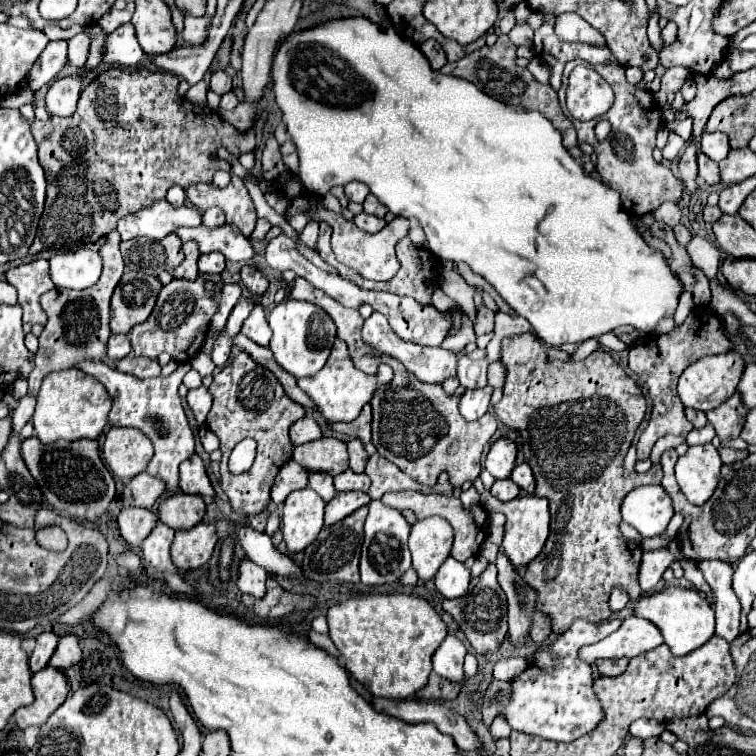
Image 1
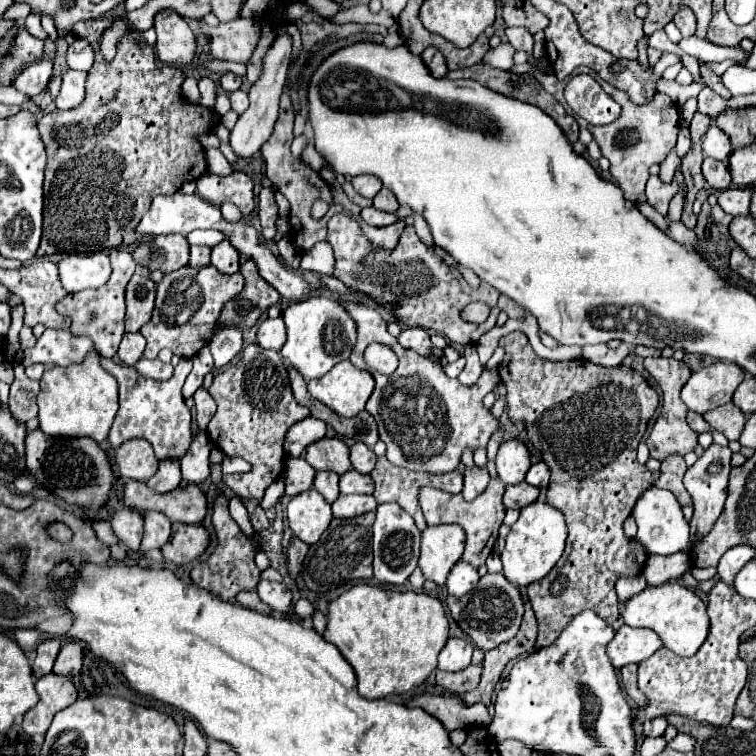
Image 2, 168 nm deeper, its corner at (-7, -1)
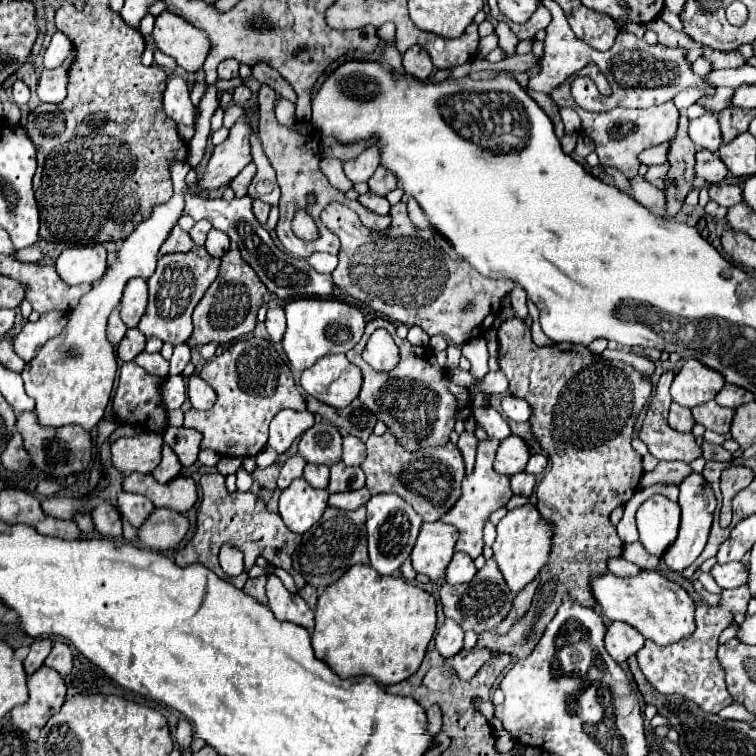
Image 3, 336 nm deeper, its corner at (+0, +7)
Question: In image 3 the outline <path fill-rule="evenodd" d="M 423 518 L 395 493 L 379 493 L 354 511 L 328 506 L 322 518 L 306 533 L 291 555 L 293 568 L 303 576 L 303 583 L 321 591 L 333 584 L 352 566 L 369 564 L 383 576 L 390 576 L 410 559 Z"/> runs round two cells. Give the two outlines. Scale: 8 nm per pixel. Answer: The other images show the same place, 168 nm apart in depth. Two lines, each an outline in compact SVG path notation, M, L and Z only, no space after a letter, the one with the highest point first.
M379 493L366 503L367 510L367 549L369 565L383 576L390 576L401 568L402 563L410 559L416 544L423 518L411 505L395 493Z
M328 506L322 518L306 533L301 534L301 542L291 555L293 568L303 576L303 583L321 591L333 584L352 566L369 564L367 549L367 510L365 506L354 511L335 509Z

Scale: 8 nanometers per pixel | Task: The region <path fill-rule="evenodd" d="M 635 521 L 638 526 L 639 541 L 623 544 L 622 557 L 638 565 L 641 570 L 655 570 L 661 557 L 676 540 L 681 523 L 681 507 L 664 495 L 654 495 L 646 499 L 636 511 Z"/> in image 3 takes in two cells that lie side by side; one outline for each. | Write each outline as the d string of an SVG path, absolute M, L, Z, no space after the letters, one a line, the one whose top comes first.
M657 494L638 507L635 521L643 548L650 555L661 558L678 536L681 507L679 502Z
M640 541L623 544L622 557L638 565L641 570L655 570L661 558L650 555Z

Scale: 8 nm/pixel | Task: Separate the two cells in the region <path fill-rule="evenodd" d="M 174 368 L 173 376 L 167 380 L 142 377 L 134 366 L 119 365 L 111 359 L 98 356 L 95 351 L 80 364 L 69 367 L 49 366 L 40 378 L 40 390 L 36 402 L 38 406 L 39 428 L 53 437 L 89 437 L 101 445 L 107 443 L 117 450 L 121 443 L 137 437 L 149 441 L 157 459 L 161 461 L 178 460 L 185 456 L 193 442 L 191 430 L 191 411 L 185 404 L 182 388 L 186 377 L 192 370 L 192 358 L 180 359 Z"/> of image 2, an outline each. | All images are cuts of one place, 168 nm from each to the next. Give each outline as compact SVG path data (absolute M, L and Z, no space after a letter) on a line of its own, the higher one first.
M92 351L80 364L69 367L49 366L40 378L38 406L39 428L53 437L89 437L101 445L107 443L108 433L118 413L118 384L99 364Z
M98 356L99 364L115 378L118 384L118 413L108 433L107 444L117 450L121 443L137 437L149 441L157 459L178 460L185 456L193 442L191 411L185 404L182 388L192 370L192 358L182 358L174 368L173 376L167 380L142 377L134 366L119 365L111 359Z

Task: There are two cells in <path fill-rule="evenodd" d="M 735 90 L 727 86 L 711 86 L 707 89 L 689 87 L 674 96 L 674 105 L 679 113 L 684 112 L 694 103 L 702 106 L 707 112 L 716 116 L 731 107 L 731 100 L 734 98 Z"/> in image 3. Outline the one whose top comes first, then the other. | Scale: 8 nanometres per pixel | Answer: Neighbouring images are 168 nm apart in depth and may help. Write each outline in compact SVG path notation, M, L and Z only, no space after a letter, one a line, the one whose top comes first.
M711 86L707 89L689 87L674 96L674 105L676 106L676 109L679 110L679 113L682 113L698 101L697 99L702 97L702 95L713 95L716 92L716 89L717 86Z
M717 86L713 95L702 95L695 103L702 106L707 112L719 116L720 112L732 106L731 100L734 98L734 94L733 87Z

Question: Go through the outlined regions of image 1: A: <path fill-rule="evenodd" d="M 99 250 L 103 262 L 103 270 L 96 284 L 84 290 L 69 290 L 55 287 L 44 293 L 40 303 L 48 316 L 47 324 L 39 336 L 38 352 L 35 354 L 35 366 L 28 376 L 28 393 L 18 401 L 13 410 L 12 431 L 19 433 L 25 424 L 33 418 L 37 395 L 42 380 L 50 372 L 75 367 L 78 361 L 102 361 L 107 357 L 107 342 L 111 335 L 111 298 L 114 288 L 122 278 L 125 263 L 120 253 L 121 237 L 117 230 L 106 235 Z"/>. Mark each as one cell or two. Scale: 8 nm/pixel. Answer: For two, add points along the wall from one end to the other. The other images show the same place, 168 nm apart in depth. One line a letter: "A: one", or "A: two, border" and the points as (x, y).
A: one

